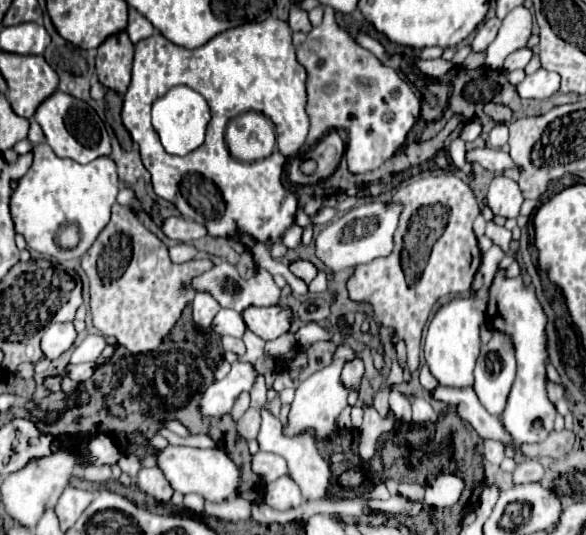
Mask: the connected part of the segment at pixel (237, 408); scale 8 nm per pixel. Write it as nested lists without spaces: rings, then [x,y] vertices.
[[[249,392],[241,394],[241,398],[237,398],[237,402],[235,402],[233,410],[231,410],[233,420],[239,420],[239,418],[241,418],[241,416],[247,412],[247,408],[249,408]]]

